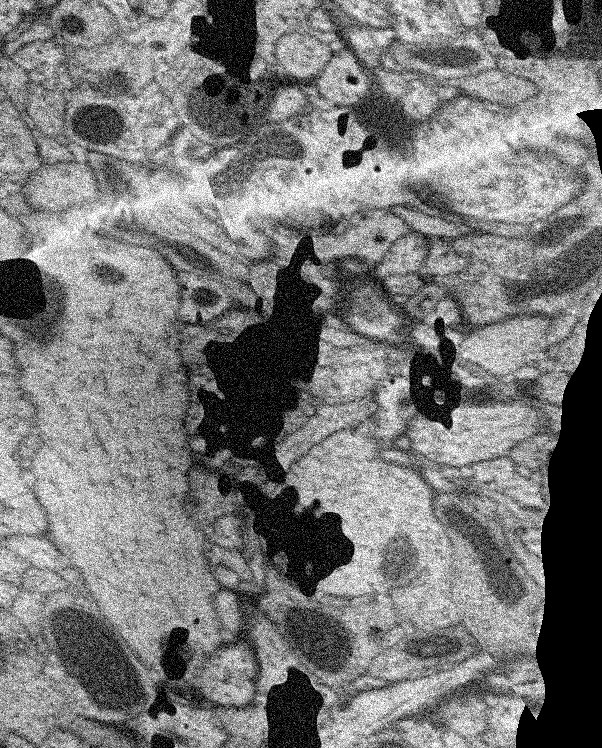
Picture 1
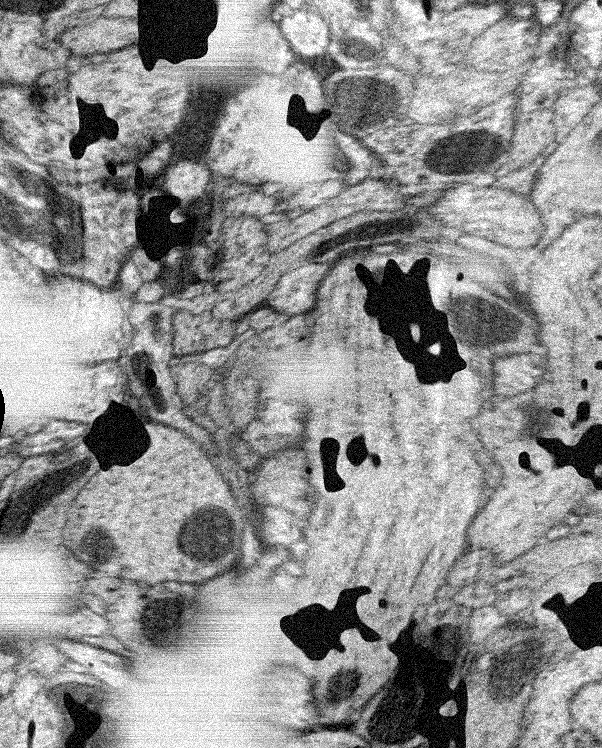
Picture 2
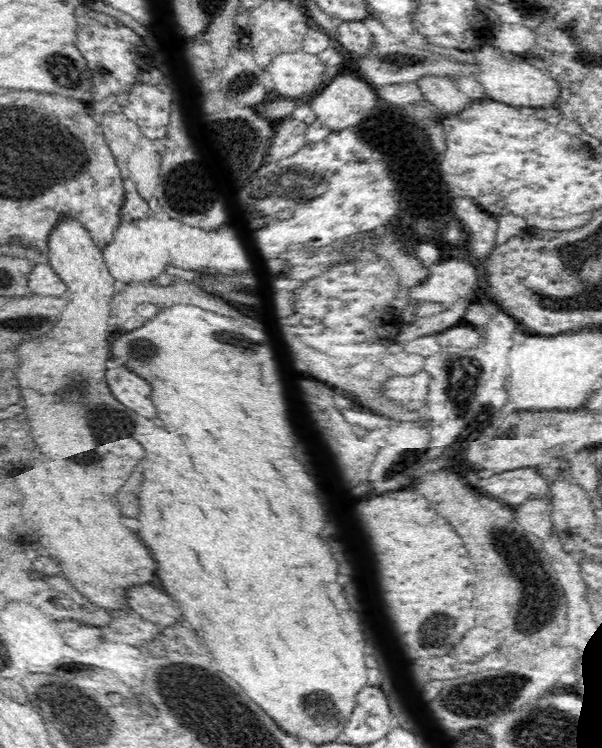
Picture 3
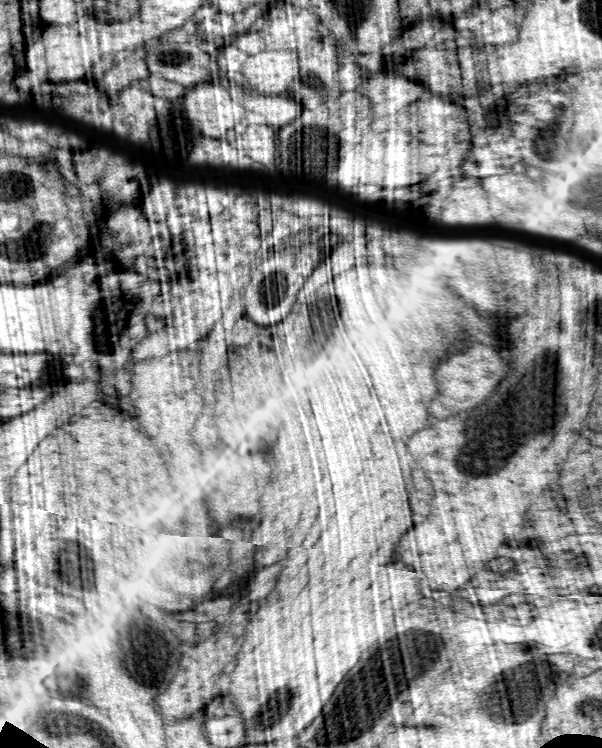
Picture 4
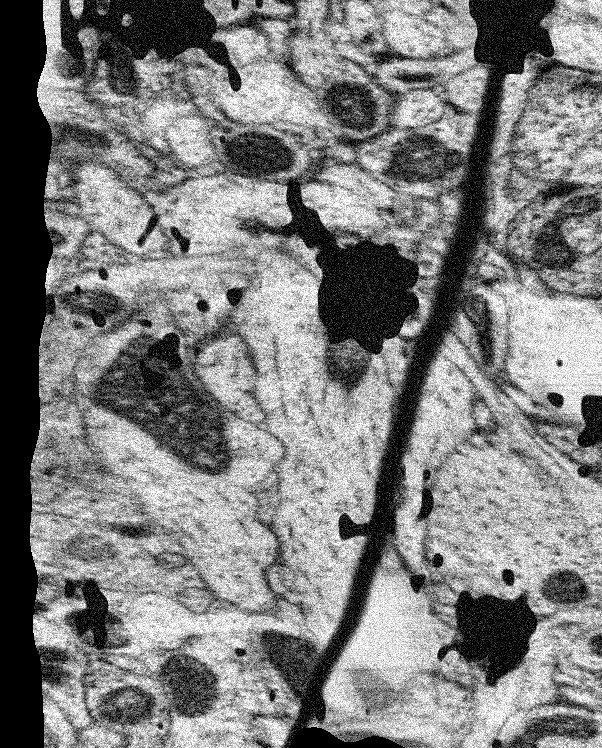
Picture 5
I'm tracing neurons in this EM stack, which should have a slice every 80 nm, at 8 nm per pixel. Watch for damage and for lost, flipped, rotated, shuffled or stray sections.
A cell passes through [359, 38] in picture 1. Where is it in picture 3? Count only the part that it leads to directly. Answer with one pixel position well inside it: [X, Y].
[352, 36]

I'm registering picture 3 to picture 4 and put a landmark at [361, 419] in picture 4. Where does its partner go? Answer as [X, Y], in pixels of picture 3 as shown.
[191, 438]

